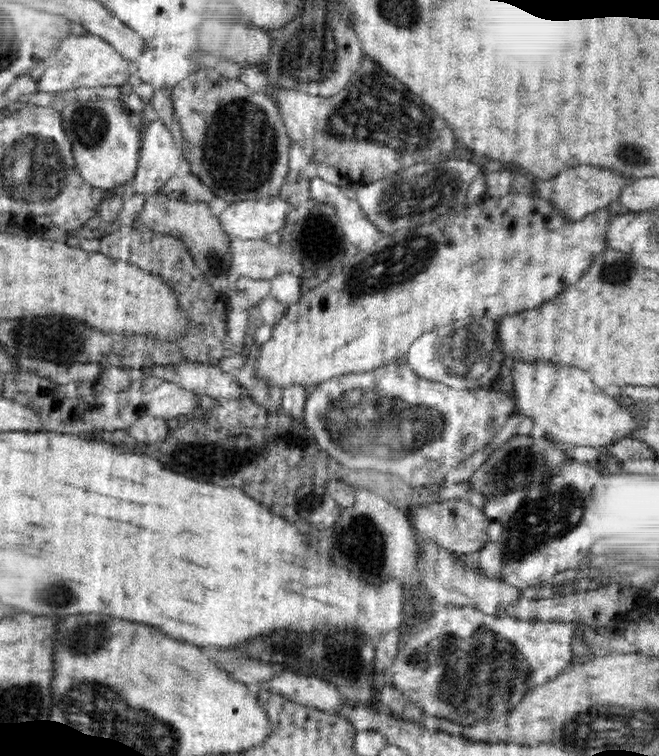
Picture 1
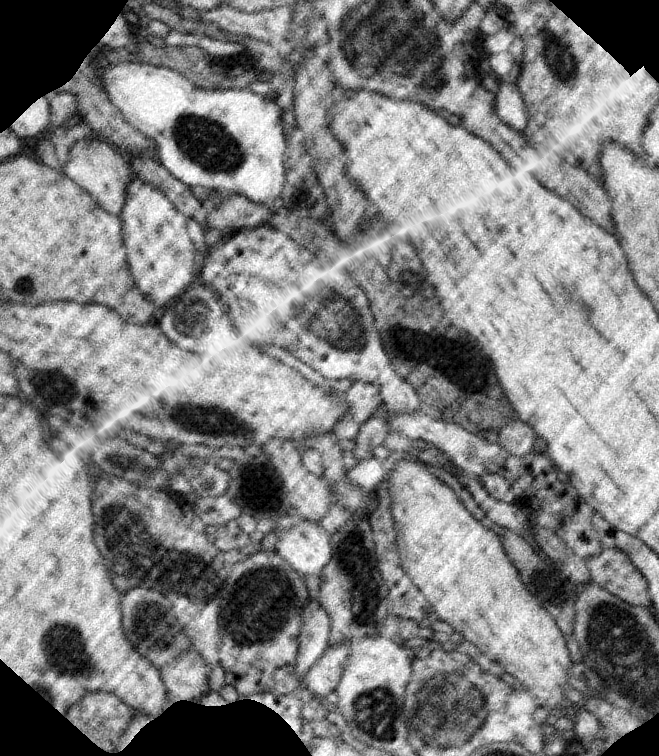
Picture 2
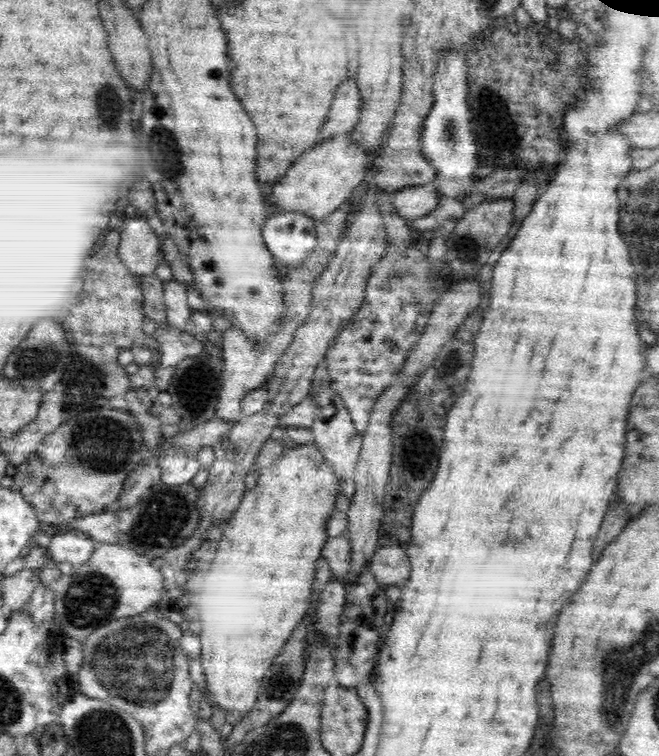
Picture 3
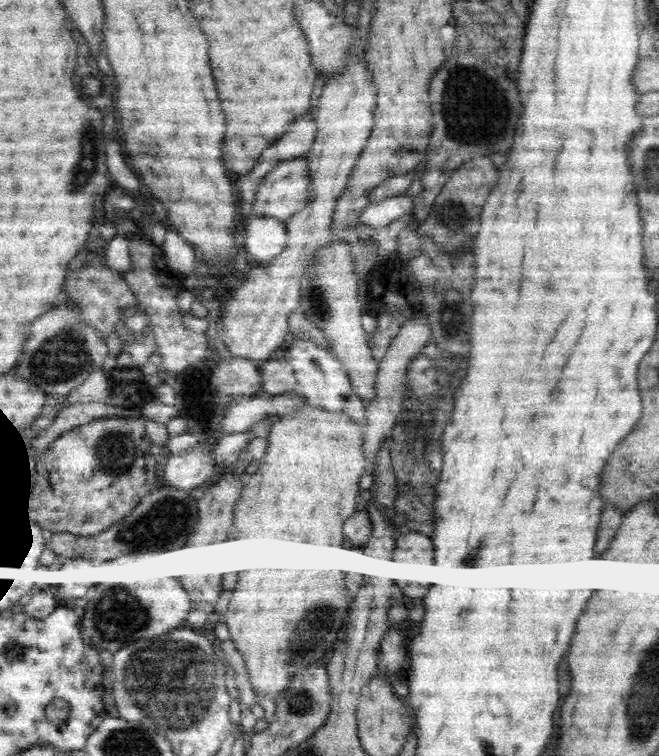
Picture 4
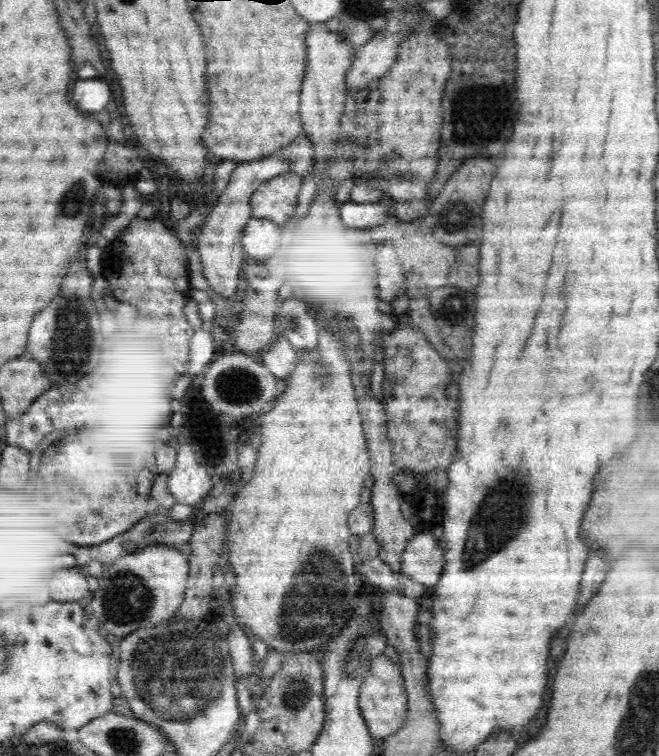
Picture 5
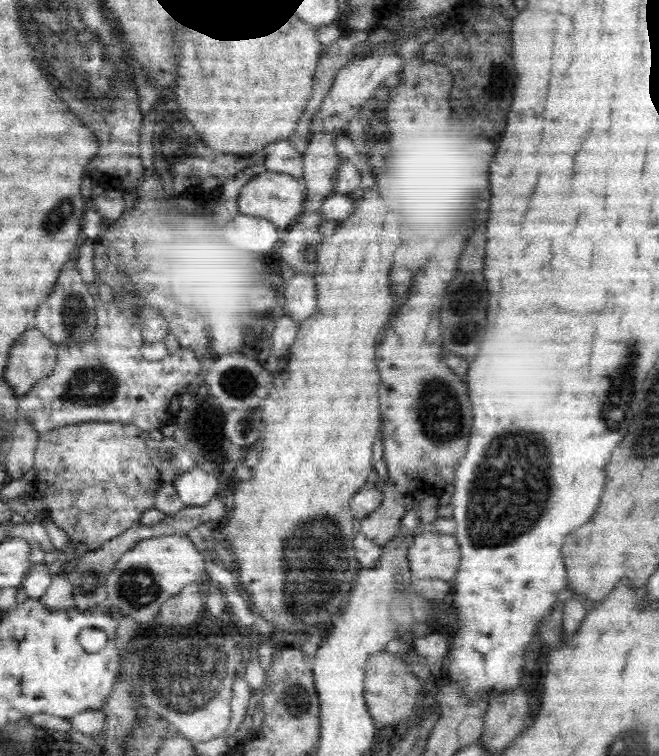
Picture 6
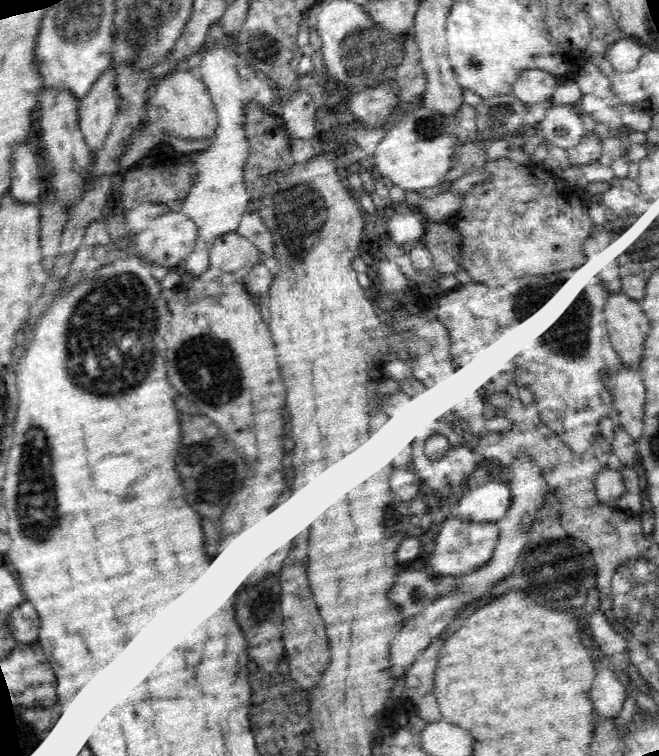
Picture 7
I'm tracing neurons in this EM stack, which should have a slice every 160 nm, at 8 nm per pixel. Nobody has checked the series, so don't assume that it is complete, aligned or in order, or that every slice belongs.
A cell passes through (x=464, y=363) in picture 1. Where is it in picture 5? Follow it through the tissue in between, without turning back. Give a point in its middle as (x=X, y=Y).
(x=261, y=238)

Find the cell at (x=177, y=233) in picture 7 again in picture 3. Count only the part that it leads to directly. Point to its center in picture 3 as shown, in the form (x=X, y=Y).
(x=390, y=565)

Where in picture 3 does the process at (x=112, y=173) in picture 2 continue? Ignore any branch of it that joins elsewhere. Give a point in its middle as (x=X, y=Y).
(x=347, y=108)

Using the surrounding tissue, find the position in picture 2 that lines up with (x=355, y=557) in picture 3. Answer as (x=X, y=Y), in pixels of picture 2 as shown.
(x=494, y=460)

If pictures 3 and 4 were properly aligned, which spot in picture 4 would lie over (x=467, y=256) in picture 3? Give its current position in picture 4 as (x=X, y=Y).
(x=455, y=232)

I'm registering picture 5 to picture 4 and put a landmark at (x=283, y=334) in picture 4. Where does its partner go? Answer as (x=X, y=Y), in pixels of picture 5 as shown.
(x=283, y=339)

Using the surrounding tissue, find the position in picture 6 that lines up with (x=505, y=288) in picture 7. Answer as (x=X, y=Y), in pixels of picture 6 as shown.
(x=125, y=404)

